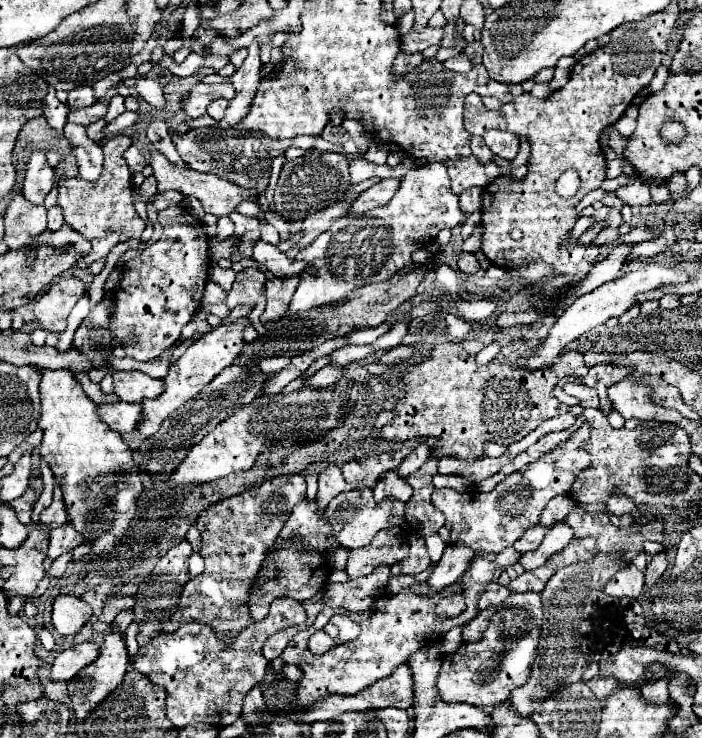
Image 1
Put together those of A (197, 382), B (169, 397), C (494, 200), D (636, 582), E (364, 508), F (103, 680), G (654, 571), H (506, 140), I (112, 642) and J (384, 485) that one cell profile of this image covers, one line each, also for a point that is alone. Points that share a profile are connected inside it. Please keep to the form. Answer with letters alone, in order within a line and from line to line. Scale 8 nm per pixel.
A B
C
D
E
F I
G
H
J

